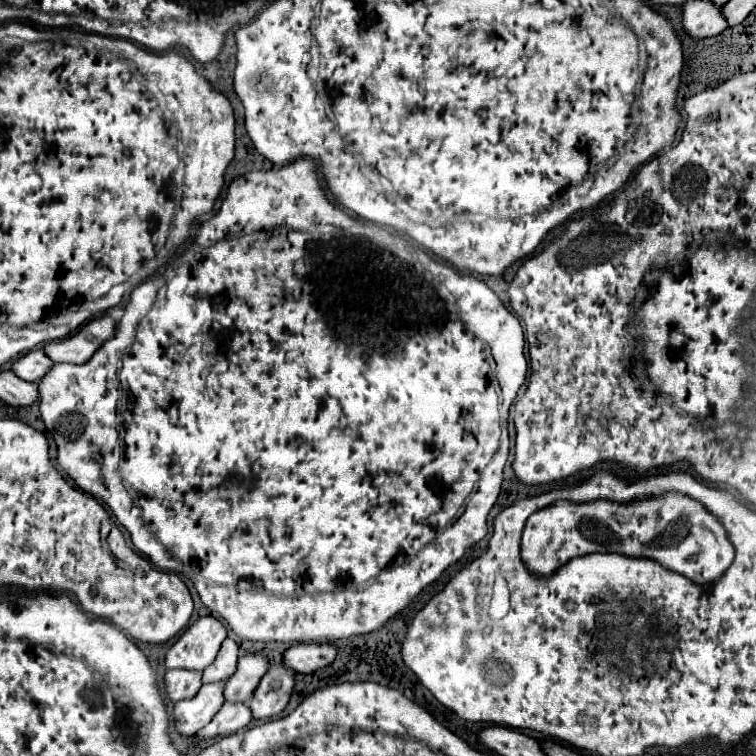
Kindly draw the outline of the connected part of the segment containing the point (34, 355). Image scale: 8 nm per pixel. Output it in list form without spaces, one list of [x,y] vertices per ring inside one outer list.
[[[35,349],[35,351],[29,351],[23,357],[19,357],[13,363],[11,371],[23,381],[39,381],[51,369],[51,365],[53,365],[53,361],[43,353],[43,349]]]

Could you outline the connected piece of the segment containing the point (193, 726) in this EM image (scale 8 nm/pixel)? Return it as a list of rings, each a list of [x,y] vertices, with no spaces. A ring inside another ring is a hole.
[[[207,683],[199,689],[193,699],[183,699],[173,707],[173,723],[181,737],[195,735],[201,727],[205,727],[213,715],[221,709],[223,701],[223,685],[225,683]]]

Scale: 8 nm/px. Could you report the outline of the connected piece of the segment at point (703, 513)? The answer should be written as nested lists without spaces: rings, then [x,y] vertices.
[[[681,493],[639,499],[629,505],[611,501],[571,505],[559,501],[527,519],[521,537],[521,559],[531,575],[553,575],[573,557],[591,553],[619,553],[651,559],[699,585],[711,585],[721,579],[735,559],[733,545],[727,541],[723,525],[701,503]]]

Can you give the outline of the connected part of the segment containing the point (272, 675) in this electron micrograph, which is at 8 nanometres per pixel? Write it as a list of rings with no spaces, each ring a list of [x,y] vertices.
[[[273,665],[267,675],[259,681],[251,701],[249,701],[249,709],[253,719],[257,721],[269,721],[273,717],[277,717],[293,691],[295,685],[295,673],[291,669],[287,669],[285,665]]]

